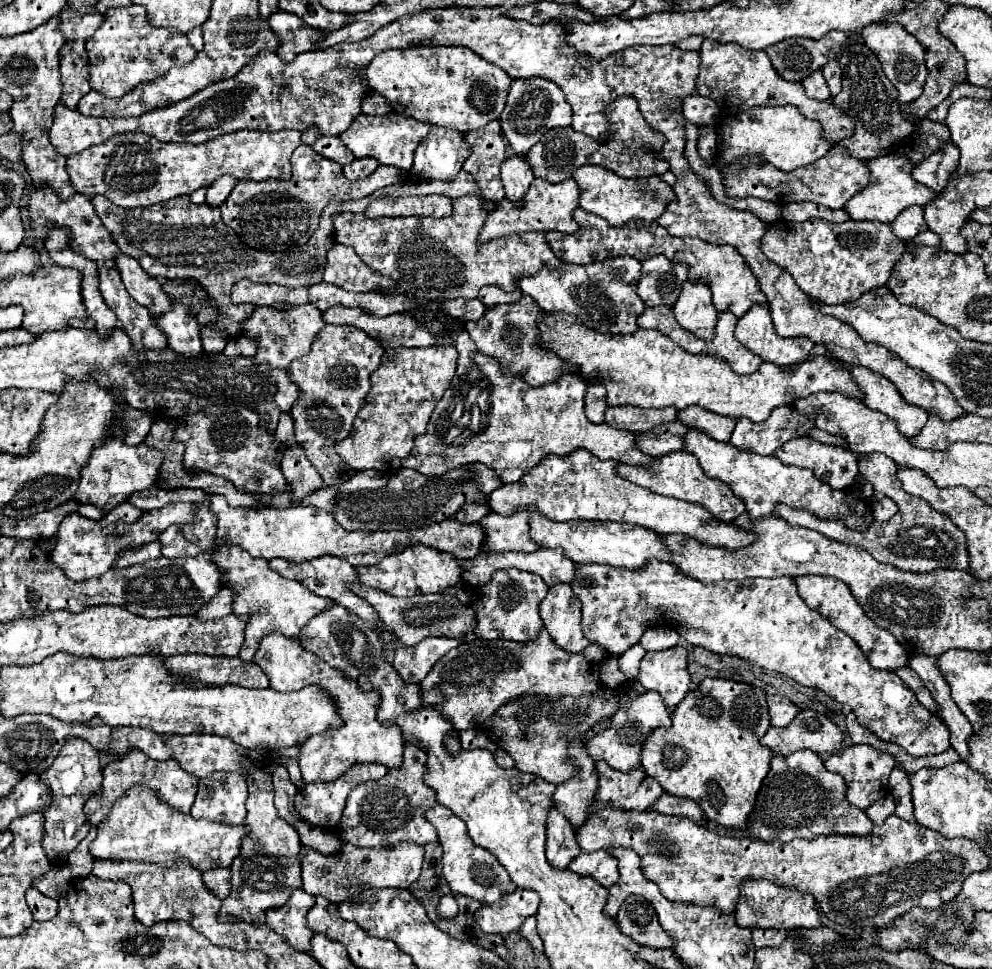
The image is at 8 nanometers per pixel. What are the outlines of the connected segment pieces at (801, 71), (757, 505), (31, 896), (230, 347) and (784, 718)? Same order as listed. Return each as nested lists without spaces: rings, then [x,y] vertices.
[[[831,30],[819,40],[809,38],[787,38],[767,48],[773,68],[791,82],[801,82],[811,72],[819,70],[827,60],[835,60],[843,50],[847,34]]]
[[[689,428],[689,432],[683,436],[683,446],[687,452],[697,456],[707,476],[723,480],[733,490],[733,494],[745,502],[749,516],[753,520],[773,514],[775,504],[801,508],[822,519],[839,520],[849,528],[865,528],[873,520],[869,504],[855,500],[854,495],[848,490],[833,490],[831,486],[817,480],[815,474],[807,468],[783,464],[777,456],[761,456],[751,450],[735,448],[729,442],[711,440],[697,428]]]
[[[29,888],[29,890],[27,890],[27,904],[29,904],[35,920],[51,920],[51,918],[55,918],[57,912],[59,912],[57,900],[51,900],[51,898],[43,896],[43,894],[41,894],[39,890],[35,890],[35,888]]]
[[[237,336],[237,338],[229,340],[229,344],[225,346],[223,354],[225,356],[253,356],[255,350],[257,350],[255,340],[249,340],[245,336]]]
[[[769,696],[767,704],[769,704],[771,724],[779,726],[779,728],[789,726],[791,720],[799,713],[799,708],[785,696]]]

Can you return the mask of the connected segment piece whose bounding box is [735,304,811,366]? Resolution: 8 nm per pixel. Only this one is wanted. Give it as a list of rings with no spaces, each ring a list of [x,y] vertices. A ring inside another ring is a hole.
[[[755,304],[745,316],[739,318],[735,338],[747,350],[761,356],[765,362],[773,362],[777,366],[799,364],[811,352],[811,340],[805,336],[777,336],[769,316],[769,308],[765,304]]]

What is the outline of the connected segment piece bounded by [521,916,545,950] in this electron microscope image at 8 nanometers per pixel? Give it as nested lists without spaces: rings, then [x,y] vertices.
[[[531,916],[531,918],[525,920],[525,924],[521,926],[521,932],[523,932],[523,936],[525,936],[537,950],[545,950],[545,948],[543,948],[543,940],[541,940],[539,934],[537,934],[537,920],[535,920],[535,916]]]

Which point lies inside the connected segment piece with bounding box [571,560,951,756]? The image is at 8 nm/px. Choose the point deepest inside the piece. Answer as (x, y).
(763, 620)

